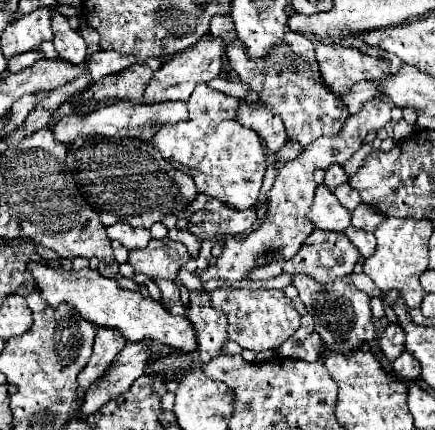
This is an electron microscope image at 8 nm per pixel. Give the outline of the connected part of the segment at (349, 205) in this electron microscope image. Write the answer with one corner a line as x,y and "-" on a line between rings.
341,184
333,194
337,196
337,200
339,200
347,210
355,210
357,204
361,204
359,194
355,194
355,190
351,190
349,184

